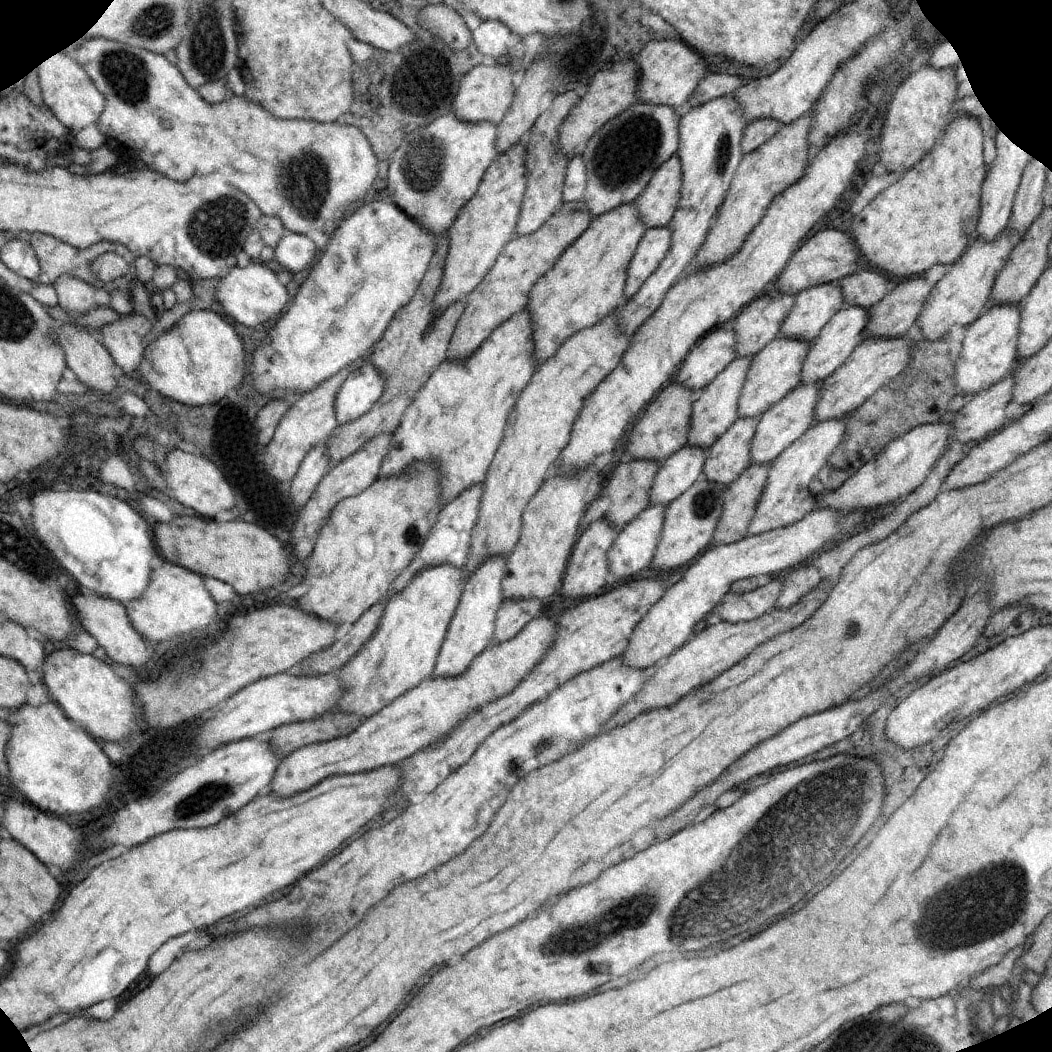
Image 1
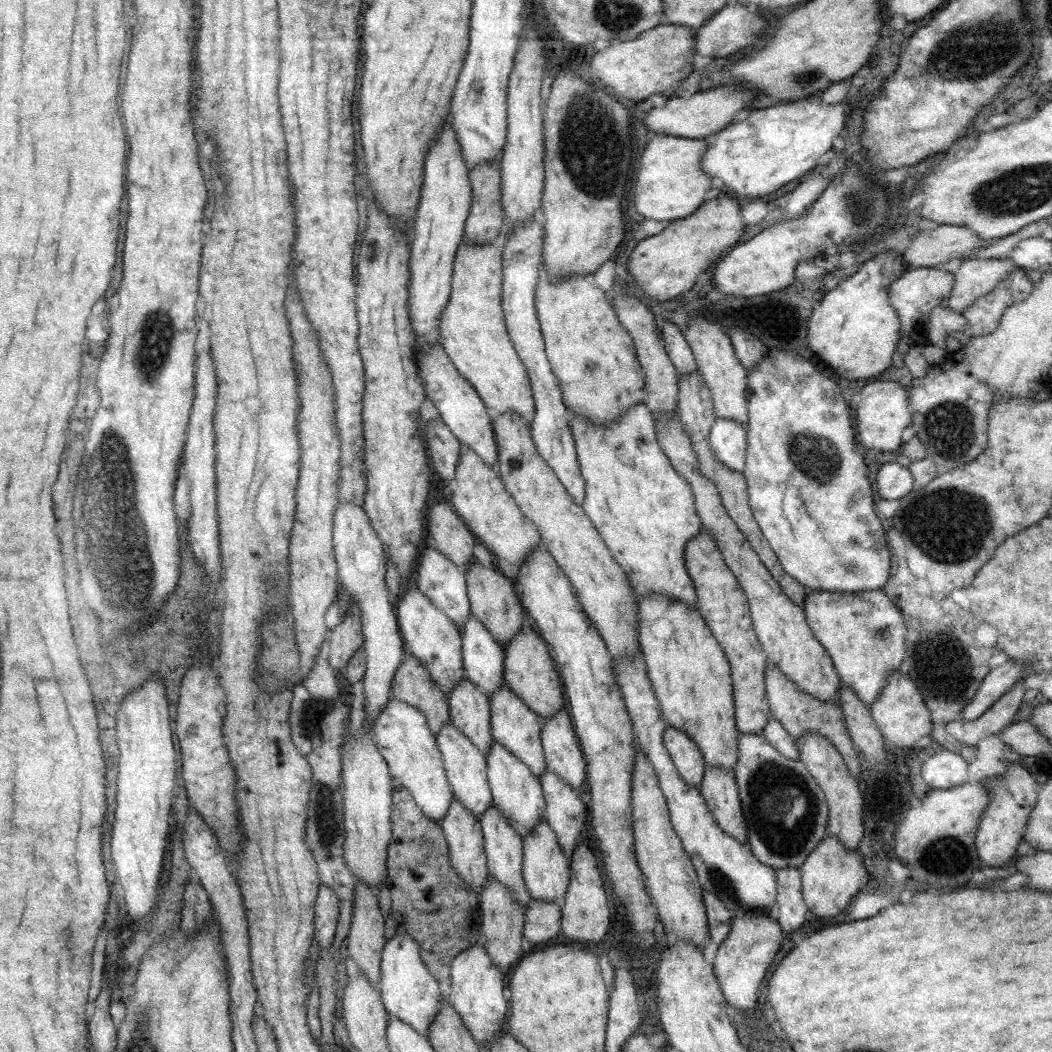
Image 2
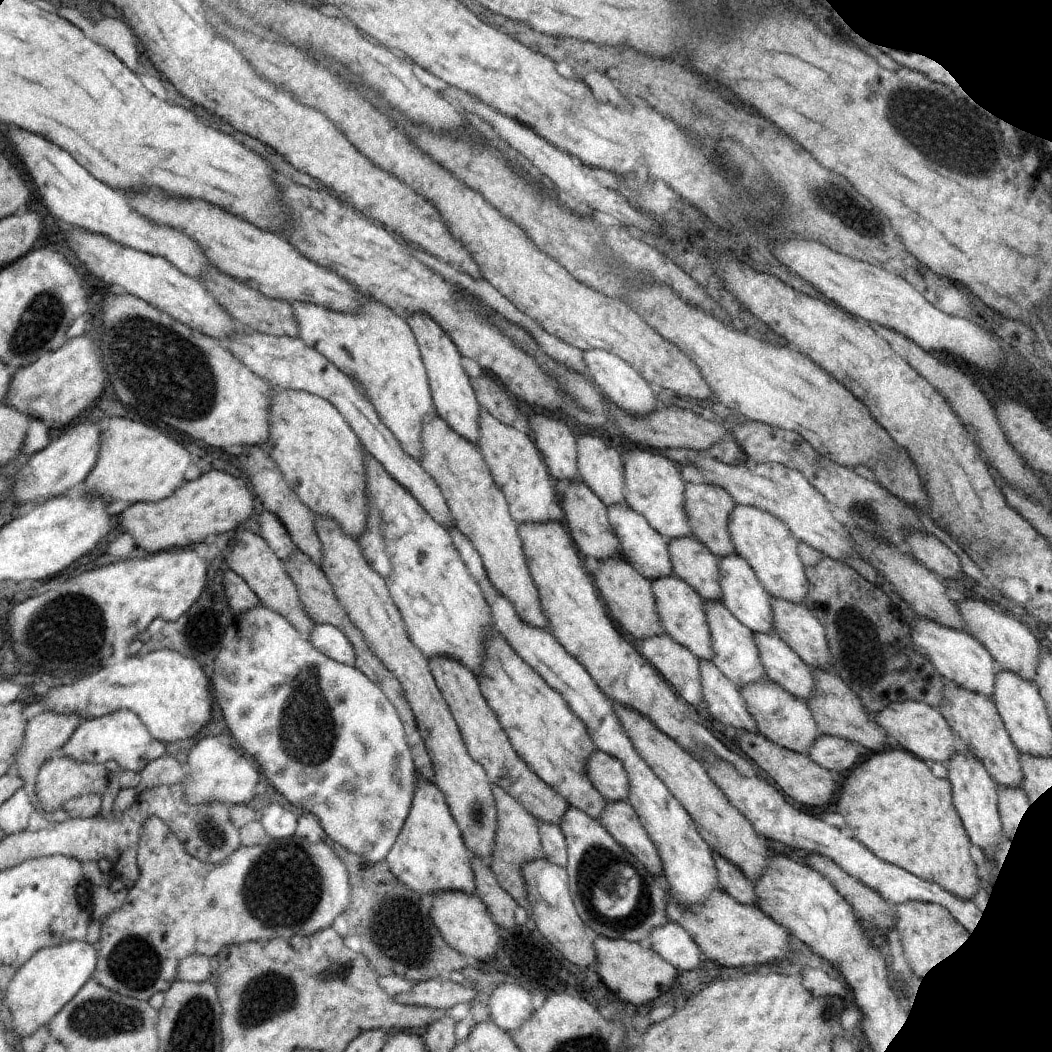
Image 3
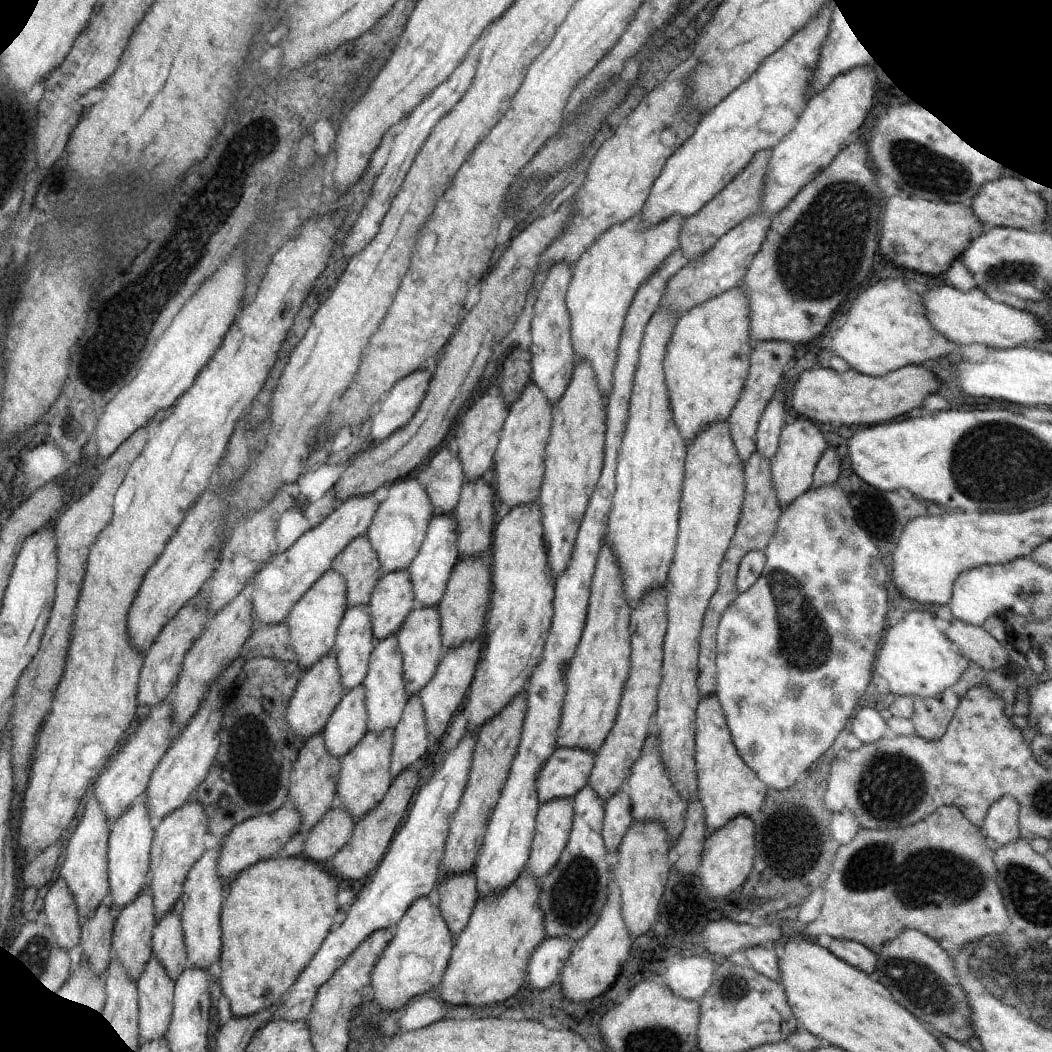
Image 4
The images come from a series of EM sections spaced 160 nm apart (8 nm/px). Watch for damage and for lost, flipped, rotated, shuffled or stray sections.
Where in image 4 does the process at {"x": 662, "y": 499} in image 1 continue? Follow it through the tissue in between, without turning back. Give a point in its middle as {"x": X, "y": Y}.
{"x": 430, "y": 570}

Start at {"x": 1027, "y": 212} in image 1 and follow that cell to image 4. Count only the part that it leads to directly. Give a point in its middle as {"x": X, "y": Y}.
{"x": 167, "y": 946}

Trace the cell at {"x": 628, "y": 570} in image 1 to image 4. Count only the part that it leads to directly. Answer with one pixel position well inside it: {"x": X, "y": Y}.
{"x": 444, "y": 471}

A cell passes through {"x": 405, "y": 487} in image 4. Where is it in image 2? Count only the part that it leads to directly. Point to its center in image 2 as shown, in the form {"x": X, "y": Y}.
{"x": 430, "y": 637}

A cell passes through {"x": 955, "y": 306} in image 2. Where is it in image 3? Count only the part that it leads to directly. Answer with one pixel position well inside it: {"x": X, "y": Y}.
{"x": 59, "y": 779}

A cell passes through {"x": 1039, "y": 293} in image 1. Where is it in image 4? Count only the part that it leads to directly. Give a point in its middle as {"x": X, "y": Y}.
{"x": 130, "y": 840}

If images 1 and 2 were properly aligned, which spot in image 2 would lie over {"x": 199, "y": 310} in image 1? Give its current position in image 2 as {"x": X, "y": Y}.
{"x": 886, "y": 371}

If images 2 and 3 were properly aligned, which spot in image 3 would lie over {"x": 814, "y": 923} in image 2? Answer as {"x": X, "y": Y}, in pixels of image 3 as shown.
{"x": 697, "y": 985}

